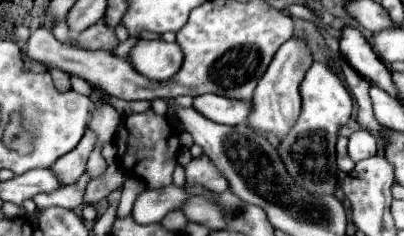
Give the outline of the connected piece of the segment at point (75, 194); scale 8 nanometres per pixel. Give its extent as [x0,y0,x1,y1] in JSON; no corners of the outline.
[38,174,90,210]

